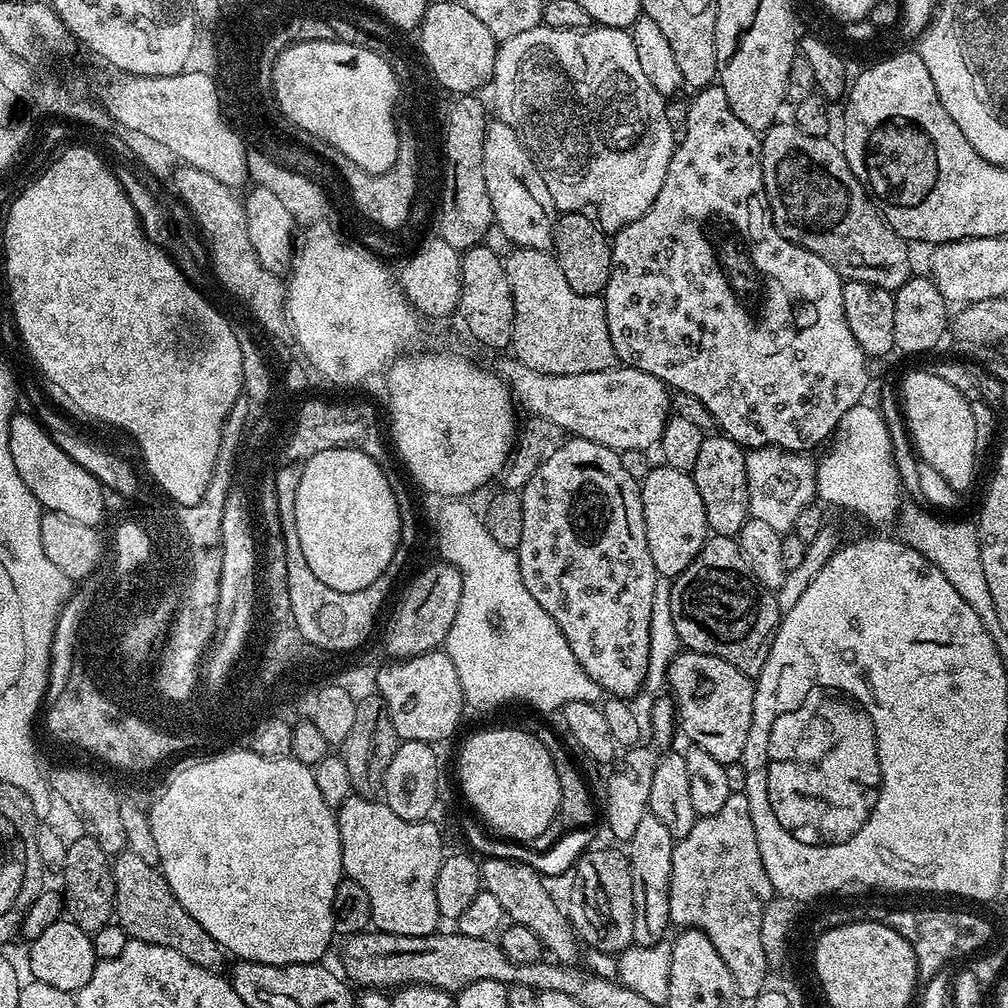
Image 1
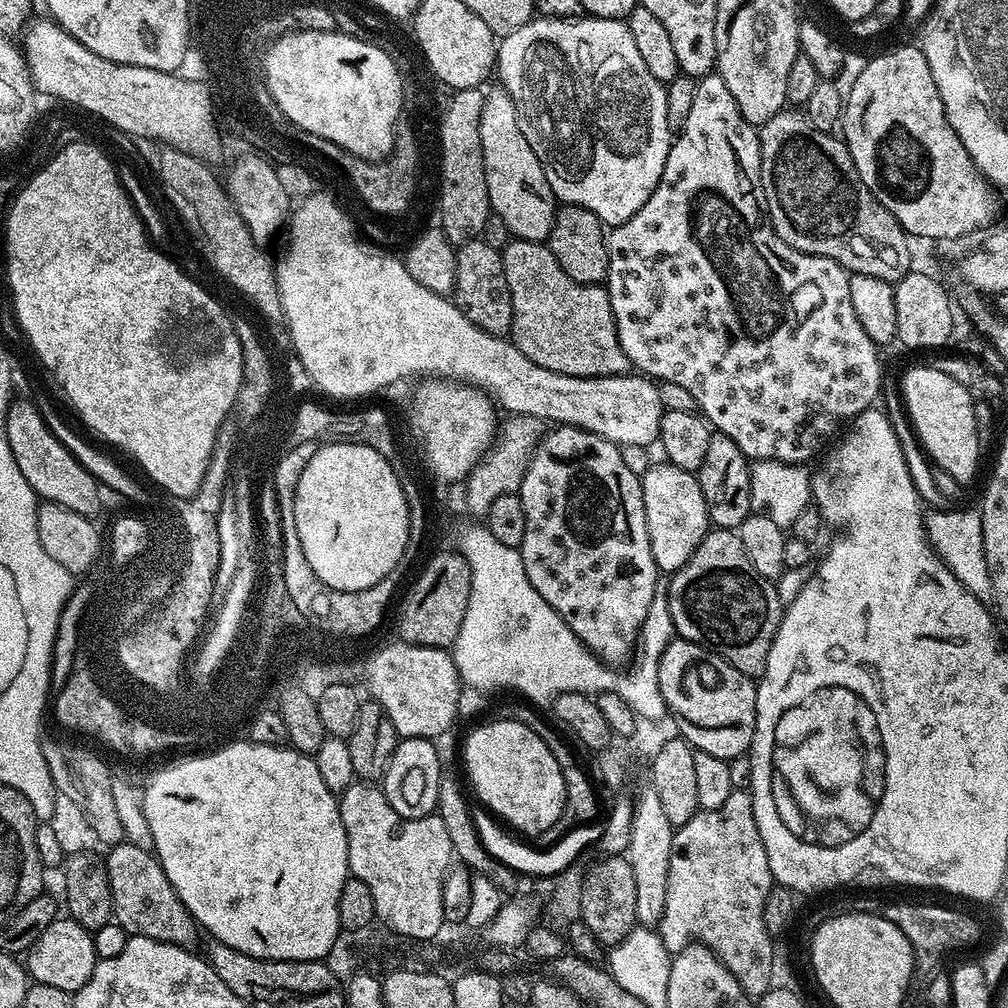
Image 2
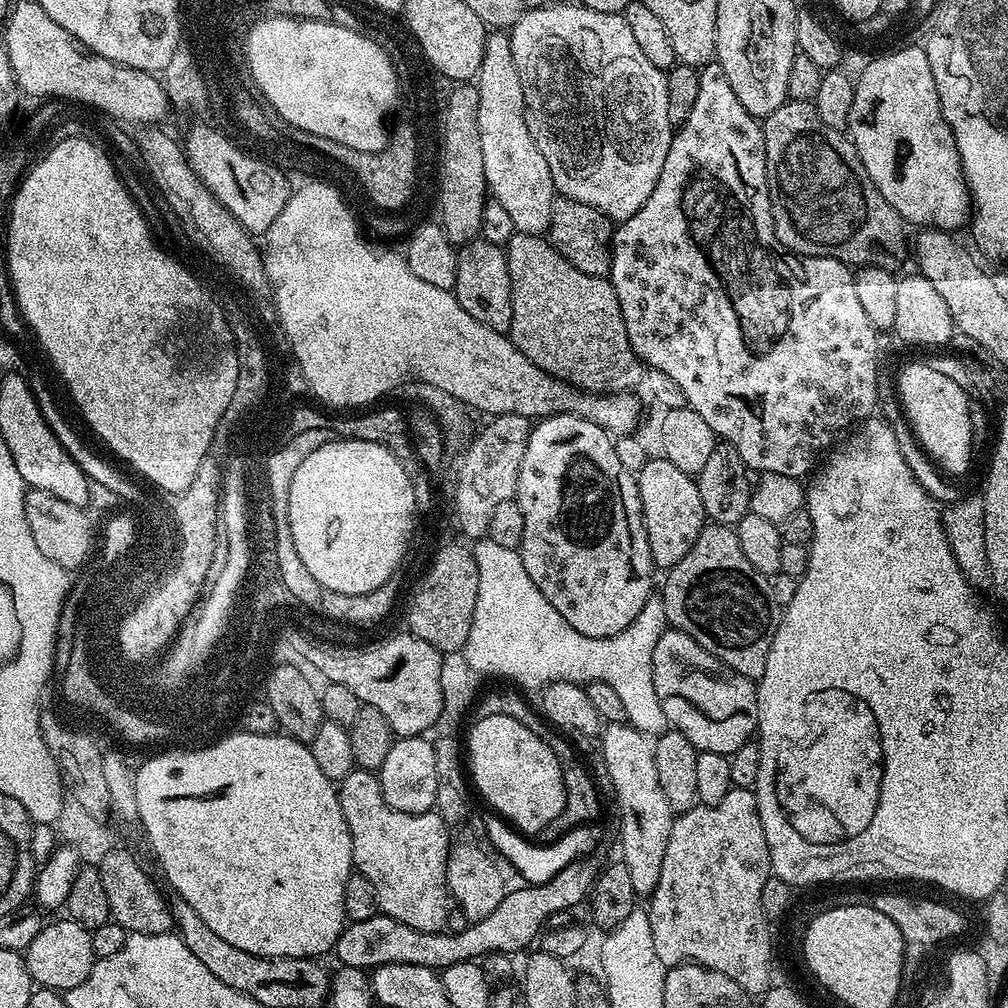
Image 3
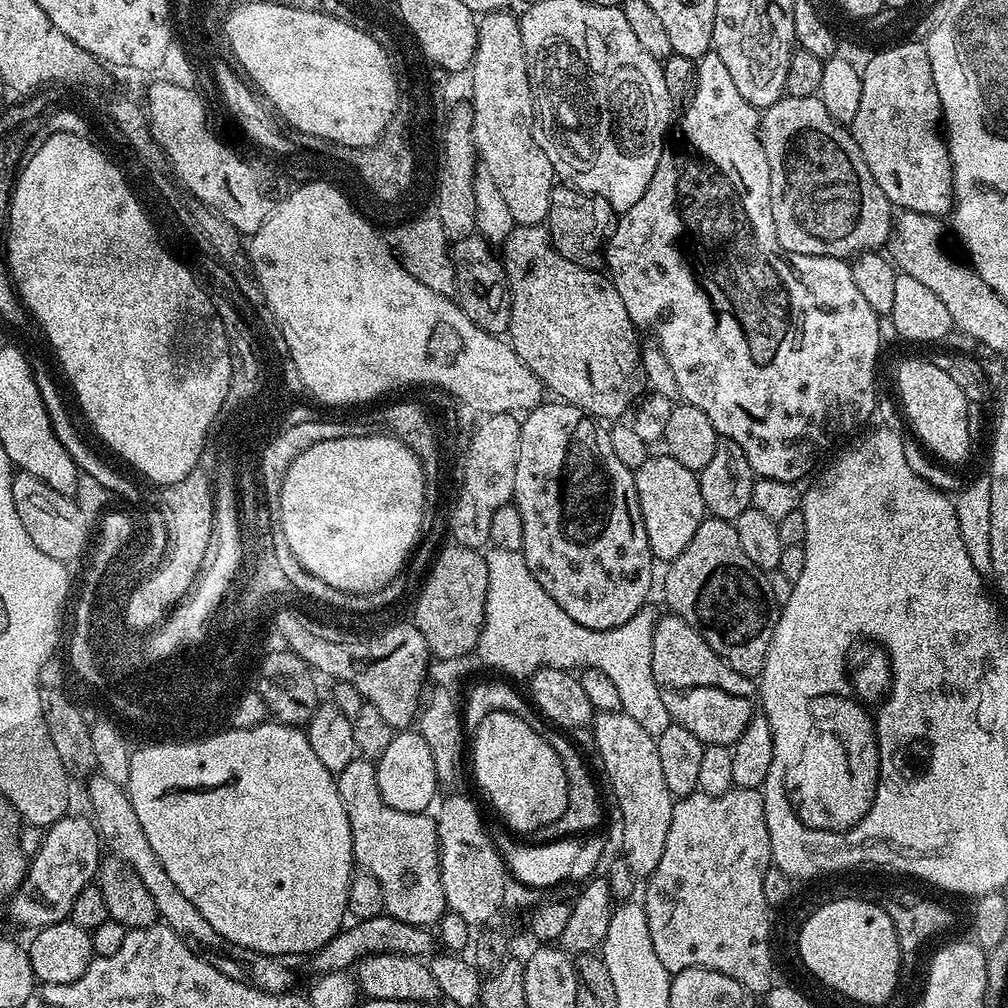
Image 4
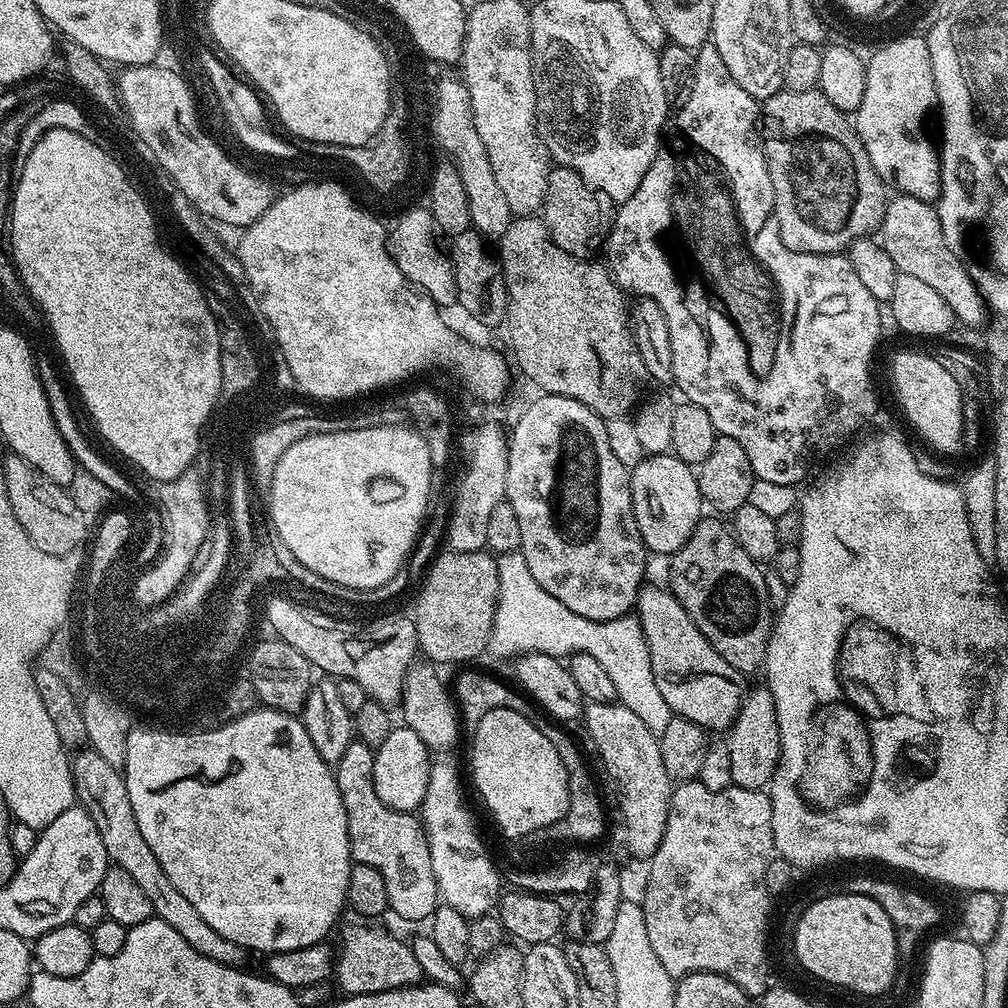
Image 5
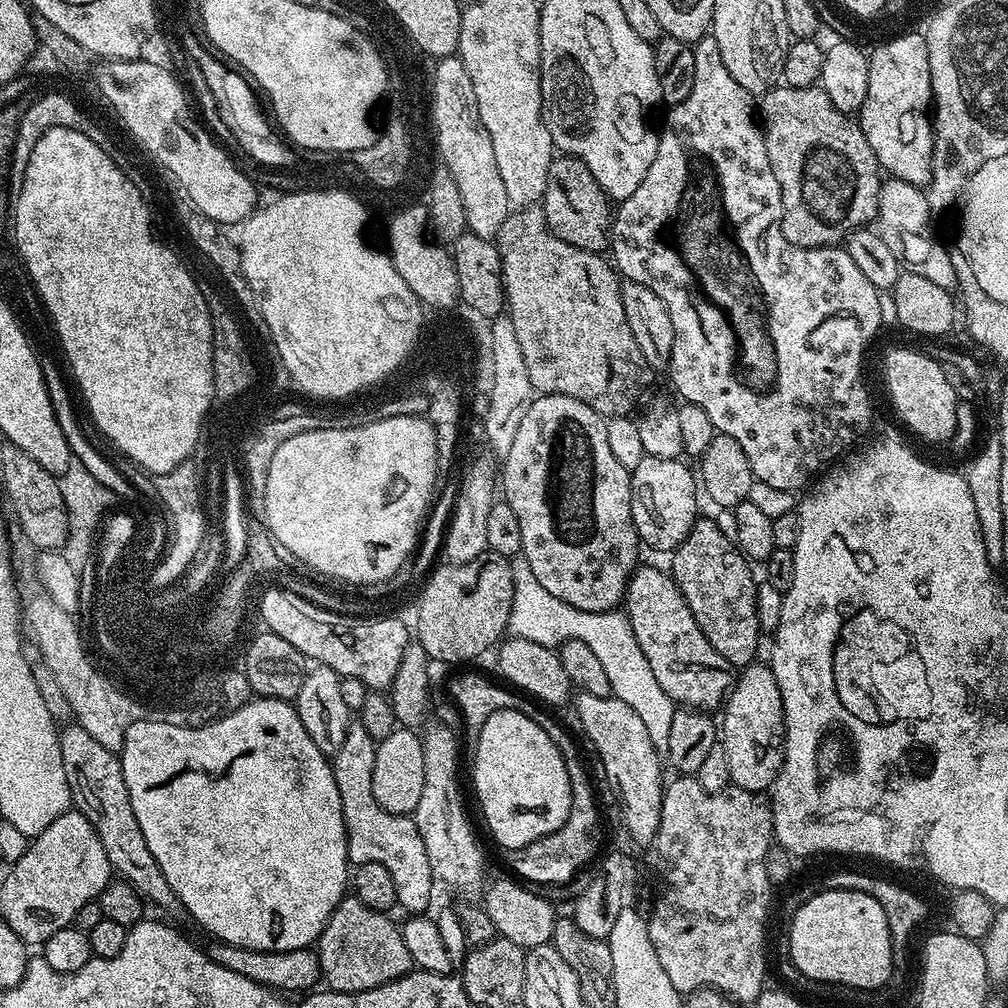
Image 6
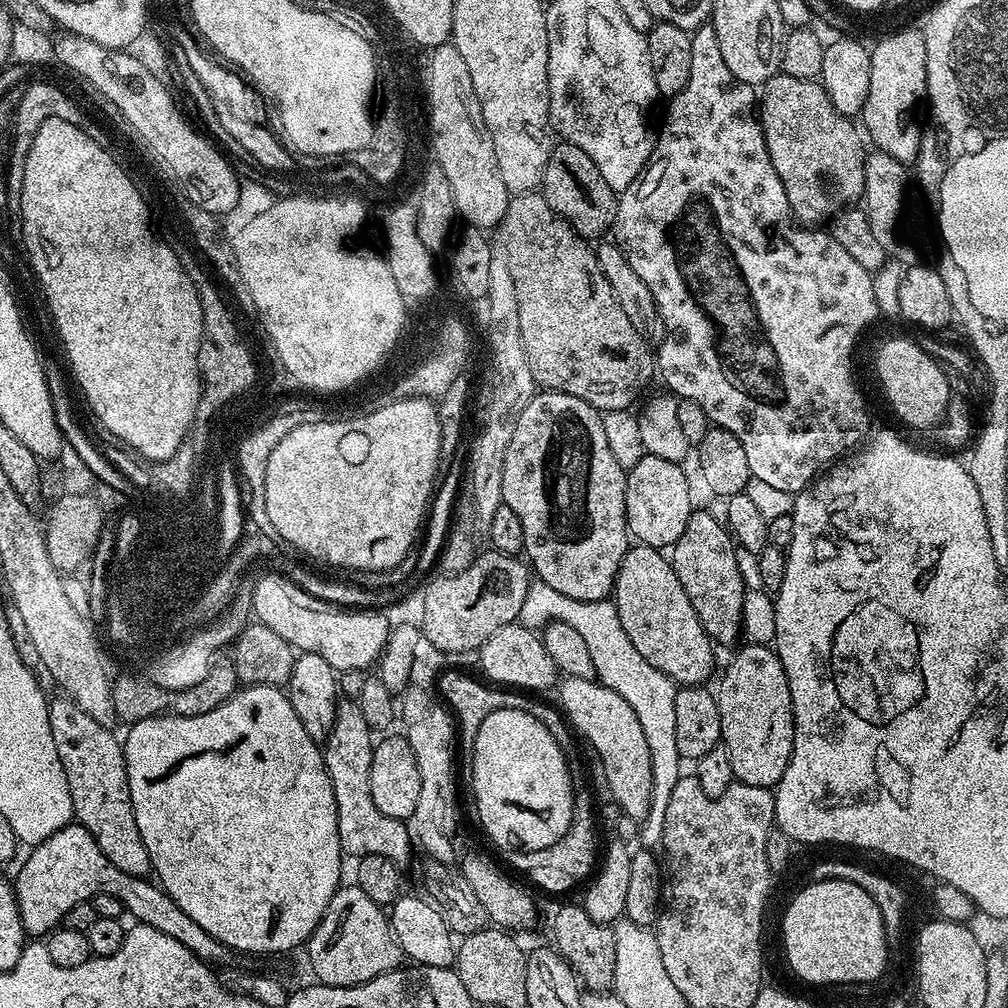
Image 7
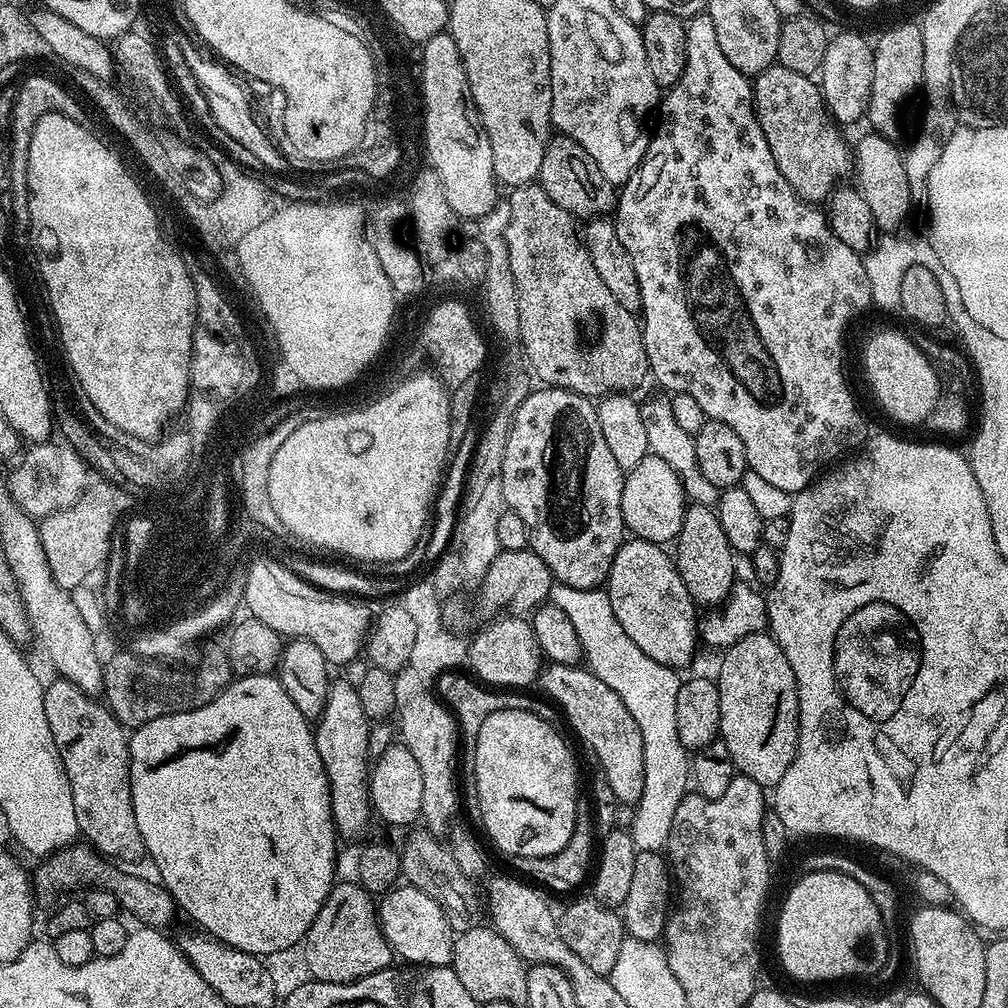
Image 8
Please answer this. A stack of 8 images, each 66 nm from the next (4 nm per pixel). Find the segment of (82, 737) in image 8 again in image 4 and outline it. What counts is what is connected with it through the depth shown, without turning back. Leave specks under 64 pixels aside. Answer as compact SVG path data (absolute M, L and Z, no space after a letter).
M99 774L93 775L88 782L88 804L92 807L90 816L97 832L100 833L103 847L111 855L126 862L134 870L134 874L142 878L142 886L146 886L150 898L154 898L156 915L164 927L174 930L178 938L182 938L182 942L186 942L186 946L194 950L194 954L210 962L214 970L222 970L226 978L234 978L243 984L251 984L252 987L261 988L264 992L289 991L293 985L292 972L284 965L287 963L271 956L263 956L260 952L250 950L246 946L238 946L222 938L222 934L218 934L218 930L214 930L214 926L210 926L210 922L206 922L206 918L198 914L194 902L190 902L190 898L186 898L186 894L182 894L178 886L174 886L170 874L166 874L162 862L158 862L158 854L154 854L150 841L143 832L142 822L138 822L138 814L134 814L134 806L127 791L121 785L110 782L110 778Z

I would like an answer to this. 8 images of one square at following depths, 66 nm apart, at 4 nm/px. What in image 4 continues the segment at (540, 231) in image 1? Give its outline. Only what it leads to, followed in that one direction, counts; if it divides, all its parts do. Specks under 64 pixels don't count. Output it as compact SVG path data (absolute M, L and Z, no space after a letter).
M501 10L499 12L485 12L479 17L476 29L478 30L478 42L476 43L476 53L472 59L470 69L470 77L472 80L472 109L474 110L474 142L478 153L479 163L488 171L488 179L494 182L494 186L498 186L498 190L502 193L502 199L506 201L506 206L514 213L517 224L544 224L548 218L550 210L550 194L554 185L557 183L558 177L556 171L550 166L550 158L546 158L546 154L542 154L542 146L538 146L538 142L534 142L534 134L532 133L532 87L528 81L528 60L524 57L522 50L522 30L520 29L520 21L515 15L511 16L511 11Z

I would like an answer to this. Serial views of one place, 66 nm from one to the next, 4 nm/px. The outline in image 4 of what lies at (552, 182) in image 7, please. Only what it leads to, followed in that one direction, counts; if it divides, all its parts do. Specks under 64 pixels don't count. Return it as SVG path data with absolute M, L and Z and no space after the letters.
M563 182L557 183L550 194L550 210L546 227L552 245L562 254L562 258L570 258L570 262L585 266L595 265L596 255L601 255L606 241L614 227L614 213L610 202L601 196L591 196L588 192L579 192Z

